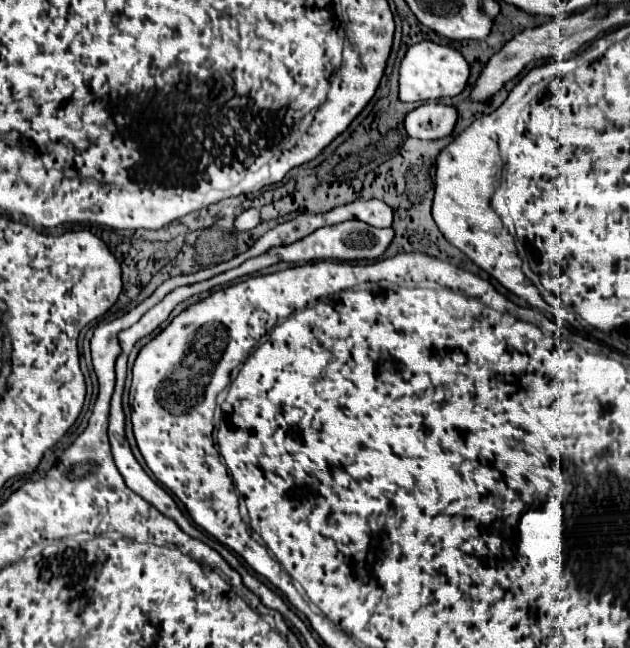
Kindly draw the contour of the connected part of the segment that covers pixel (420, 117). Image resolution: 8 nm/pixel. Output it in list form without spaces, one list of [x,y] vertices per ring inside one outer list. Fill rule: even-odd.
[[[423,103],[405,117],[409,137],[443,139],[449,137],[457,123],[457,109],[443,103]]]

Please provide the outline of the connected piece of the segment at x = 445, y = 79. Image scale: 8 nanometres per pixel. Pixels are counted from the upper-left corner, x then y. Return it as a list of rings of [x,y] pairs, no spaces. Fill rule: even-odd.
[[[421,41],[405,53],[401,67],[399,67],[399,99],[401,101],[429,101],[429,99],[443,99],[455,97],[467,87],[469,79],[469,63],[465,57],[451,49],[437,45],[433,41]]]

